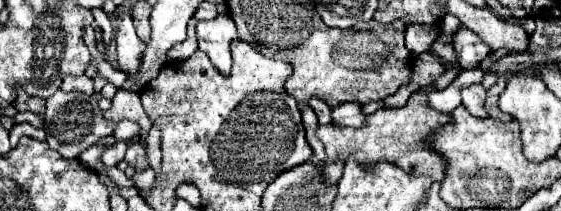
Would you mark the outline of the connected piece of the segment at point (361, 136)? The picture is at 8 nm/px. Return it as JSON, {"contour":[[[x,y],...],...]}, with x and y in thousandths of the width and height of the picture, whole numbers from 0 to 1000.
{"contour":[[[745,427],[727,464],[727,493],[720,512],[688,512],[660,540],[656,588],[645,607],[606,607],[595,588],[570,597],[567,654],[581,692],[581,768],[574,777],[574,815],[588,872],[599,872],[599,853],[606,853],[613,758],[627,730],[642,777],[670,777],[674,758],[692,758],[731,825],[759,825],[770,853],[784,863],[795,825],[795,758],[766,701],[763,654],[781,597],[802,569],[802,540],[777,531],[774,512],[766,512],[763,445]]]}

